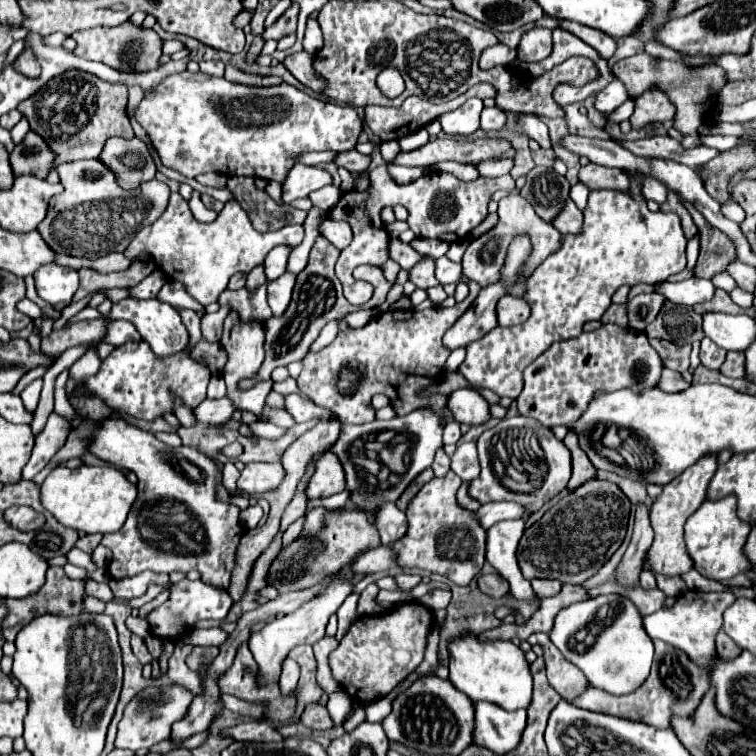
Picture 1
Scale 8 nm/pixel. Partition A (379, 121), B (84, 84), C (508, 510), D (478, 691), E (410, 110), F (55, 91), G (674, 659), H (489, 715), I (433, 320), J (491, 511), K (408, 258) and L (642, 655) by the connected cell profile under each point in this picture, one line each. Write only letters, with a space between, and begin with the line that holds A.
A E
B F
C J
D
G
H
I
K
L

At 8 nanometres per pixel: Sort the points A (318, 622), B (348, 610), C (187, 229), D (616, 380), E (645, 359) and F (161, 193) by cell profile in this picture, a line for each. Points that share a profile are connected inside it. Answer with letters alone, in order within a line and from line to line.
A
B
C
D E
F

